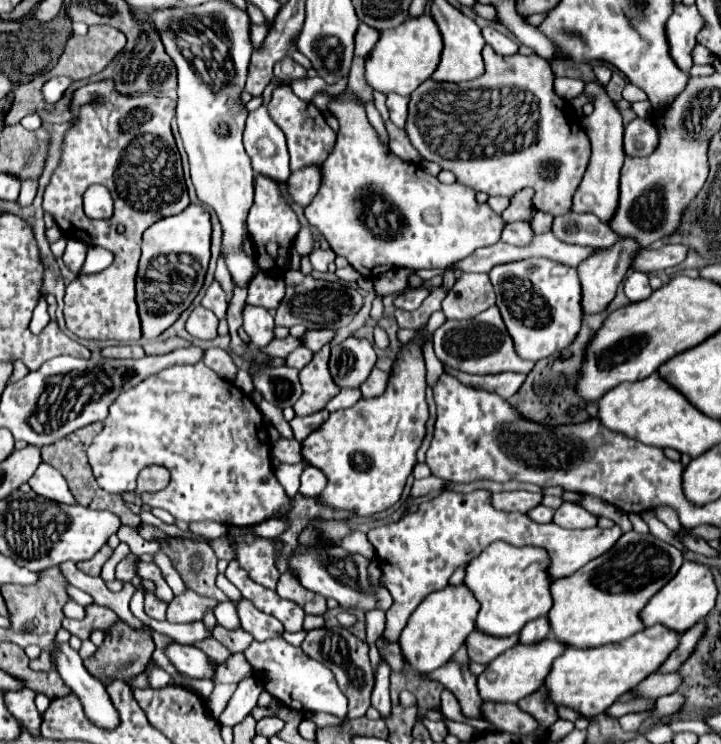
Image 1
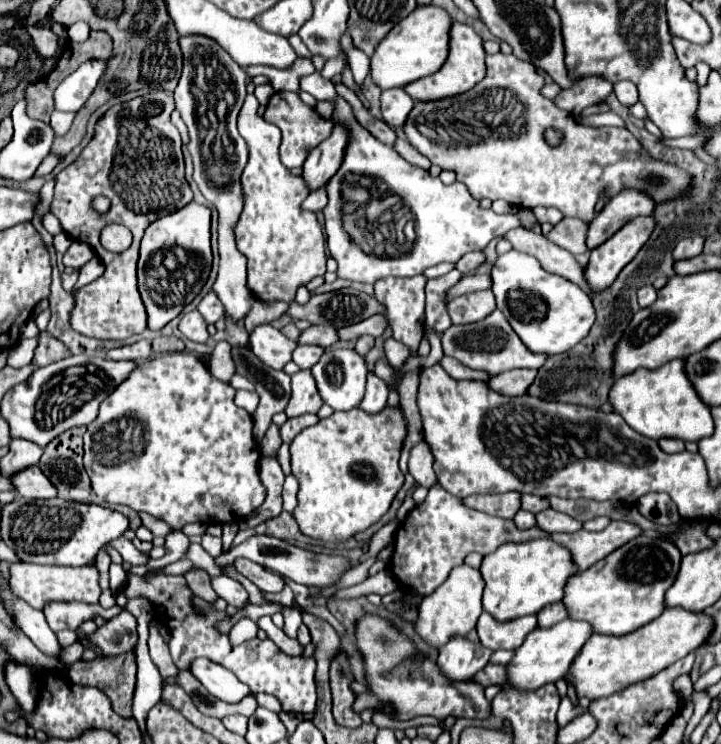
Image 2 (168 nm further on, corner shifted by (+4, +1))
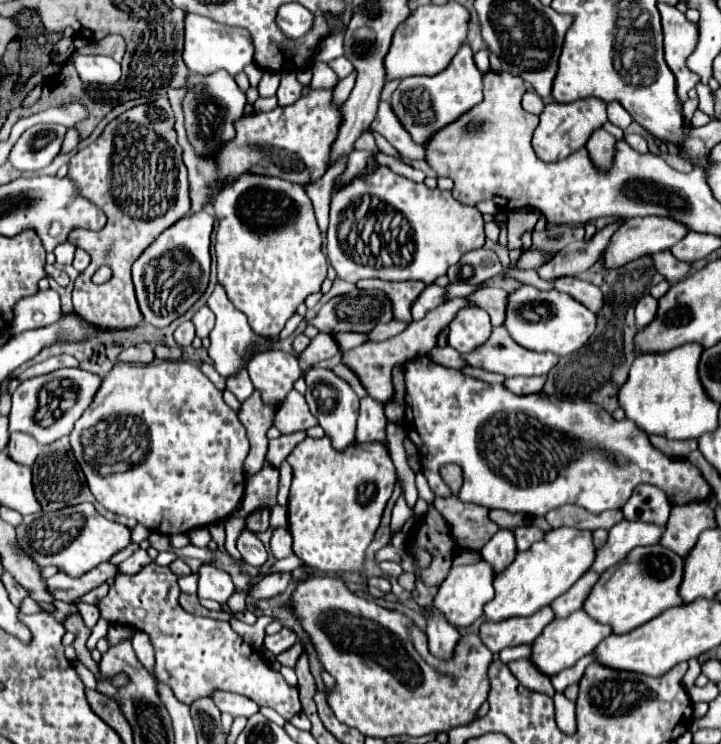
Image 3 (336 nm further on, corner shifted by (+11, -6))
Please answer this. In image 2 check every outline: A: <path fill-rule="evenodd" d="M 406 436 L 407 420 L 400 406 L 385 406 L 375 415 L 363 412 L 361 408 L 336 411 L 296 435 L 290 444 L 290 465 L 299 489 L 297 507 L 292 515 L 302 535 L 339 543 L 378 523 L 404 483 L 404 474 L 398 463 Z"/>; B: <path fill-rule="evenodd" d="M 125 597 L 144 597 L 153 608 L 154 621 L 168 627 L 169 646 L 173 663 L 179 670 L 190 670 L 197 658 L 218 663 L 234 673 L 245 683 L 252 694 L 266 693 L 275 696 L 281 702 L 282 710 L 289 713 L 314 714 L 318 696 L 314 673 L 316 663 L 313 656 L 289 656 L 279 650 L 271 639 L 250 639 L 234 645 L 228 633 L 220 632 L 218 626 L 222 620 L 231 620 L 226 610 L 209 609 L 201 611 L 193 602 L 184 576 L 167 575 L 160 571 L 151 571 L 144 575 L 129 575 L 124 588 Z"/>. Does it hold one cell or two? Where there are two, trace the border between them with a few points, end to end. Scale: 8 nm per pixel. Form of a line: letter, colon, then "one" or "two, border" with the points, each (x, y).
A: one
B: one

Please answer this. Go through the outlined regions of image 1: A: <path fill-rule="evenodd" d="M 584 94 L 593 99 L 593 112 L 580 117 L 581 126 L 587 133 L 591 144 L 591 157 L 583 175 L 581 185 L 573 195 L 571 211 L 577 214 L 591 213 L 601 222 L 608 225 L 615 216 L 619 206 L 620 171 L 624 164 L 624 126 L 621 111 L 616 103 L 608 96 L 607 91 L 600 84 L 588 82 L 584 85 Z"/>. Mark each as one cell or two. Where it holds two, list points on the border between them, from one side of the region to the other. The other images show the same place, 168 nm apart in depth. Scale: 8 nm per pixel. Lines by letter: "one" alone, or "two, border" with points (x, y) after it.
A: one

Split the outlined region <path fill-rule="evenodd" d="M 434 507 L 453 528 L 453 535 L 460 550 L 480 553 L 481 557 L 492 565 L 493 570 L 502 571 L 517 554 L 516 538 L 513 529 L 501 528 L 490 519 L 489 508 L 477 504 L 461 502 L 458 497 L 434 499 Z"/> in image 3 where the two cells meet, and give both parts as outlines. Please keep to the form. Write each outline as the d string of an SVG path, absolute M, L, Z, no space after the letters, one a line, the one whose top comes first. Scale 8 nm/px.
M437 497L434 507L451 524L460 550L481 553L485 542L500 529L500 525L490 519L489 508L461 502L458 497Z
M498 529L496 534L485 542L480 554L489 565L492 565L493 570L502 571L517 554L513 529Z

